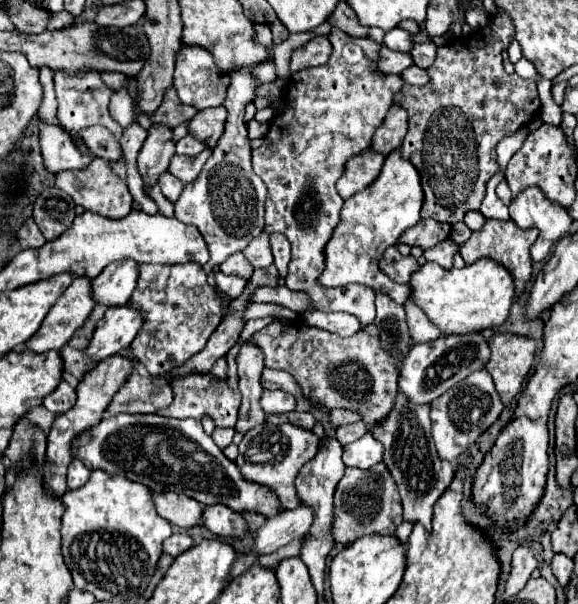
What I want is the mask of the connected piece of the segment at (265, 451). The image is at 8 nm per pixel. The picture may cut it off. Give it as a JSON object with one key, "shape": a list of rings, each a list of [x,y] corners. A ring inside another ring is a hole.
{"shape":[[[262,423],[244,435],[242,443],[238,445],[240,453],[238,453],[236,465],[240,467],[242,475],[248,481],[268,485],[280,497],[284,509],[294,509],[300,505],[300,499],[298,499],[296,487],[294,487],[294,479],[296,479],[300,467],[316,455],[318,443],[320,443],[320,439],[310,429],[292,425],[292,423],[284,423],[284,425]]]}

